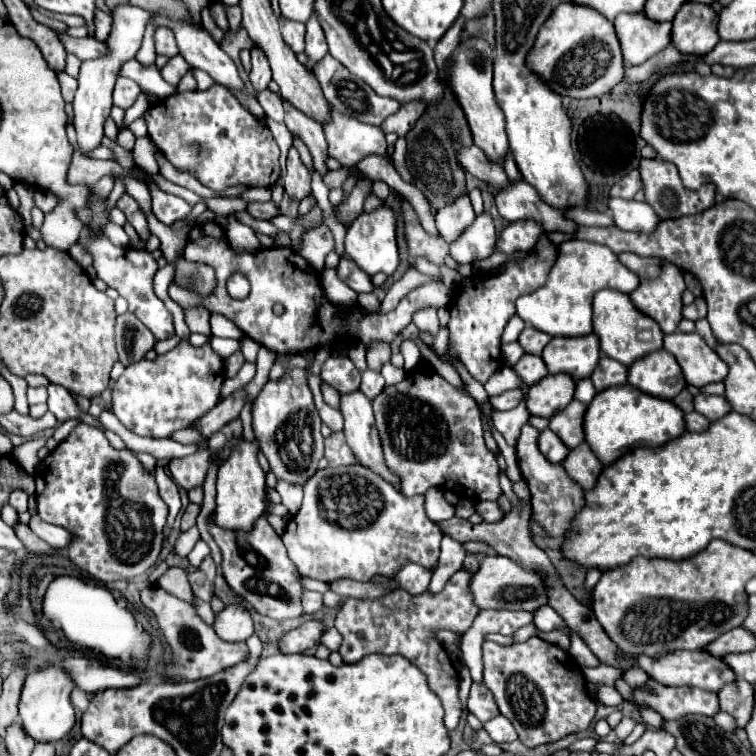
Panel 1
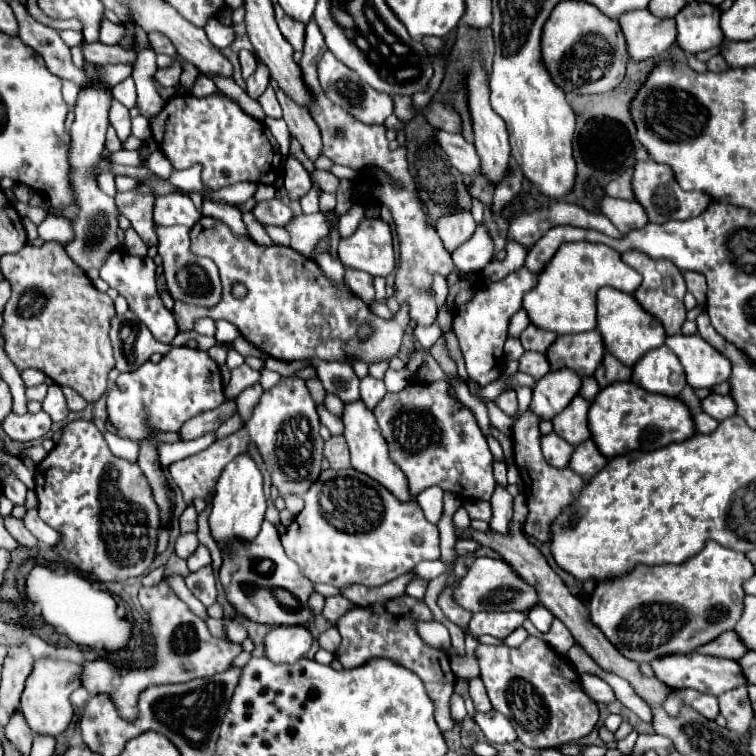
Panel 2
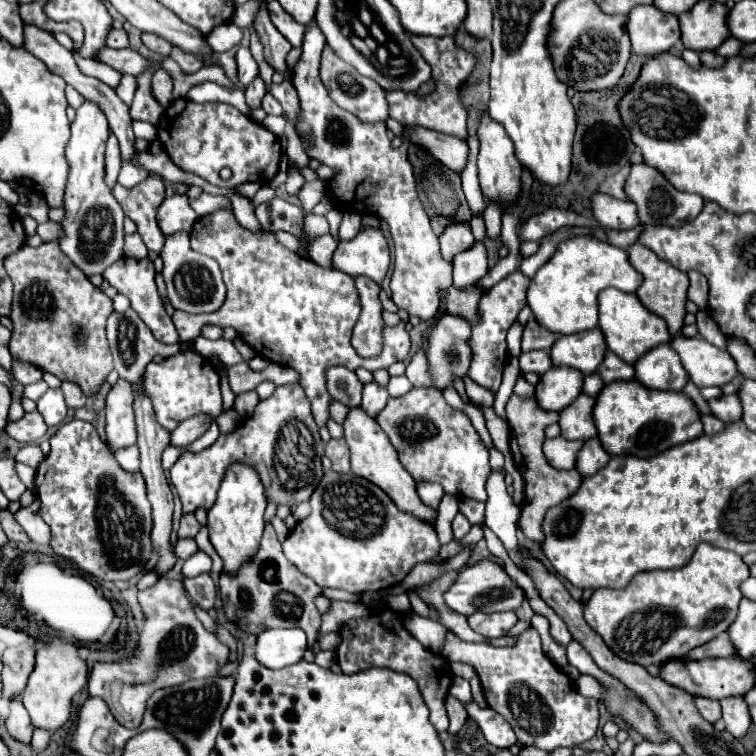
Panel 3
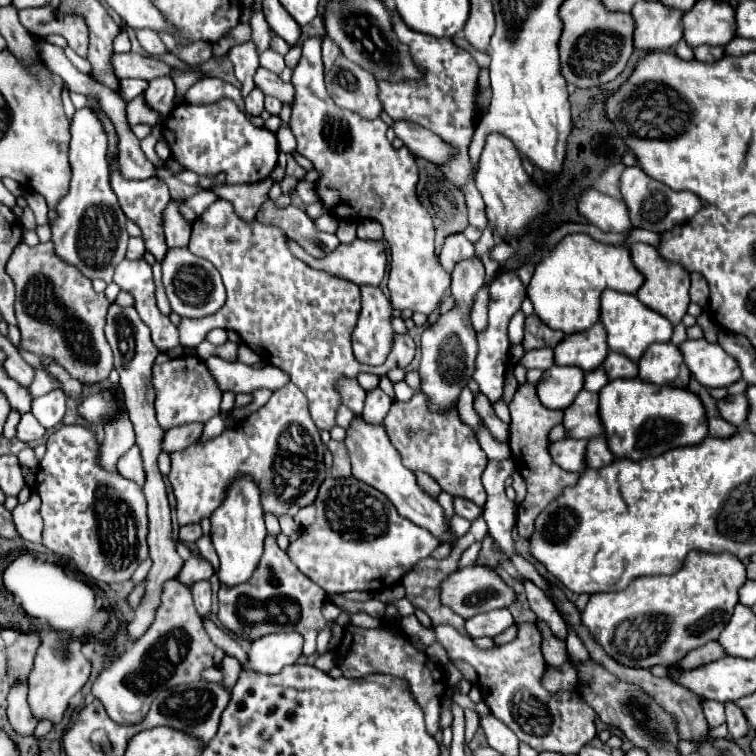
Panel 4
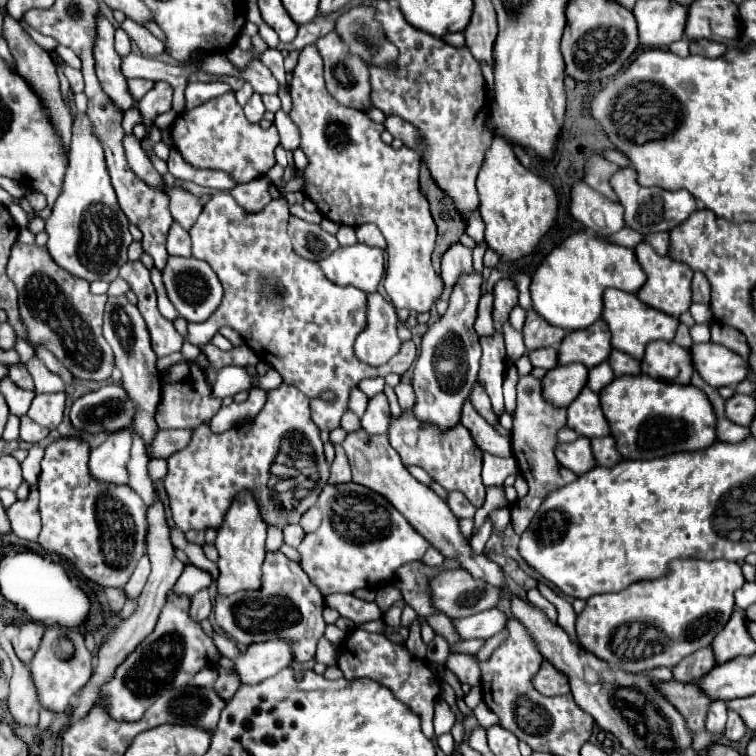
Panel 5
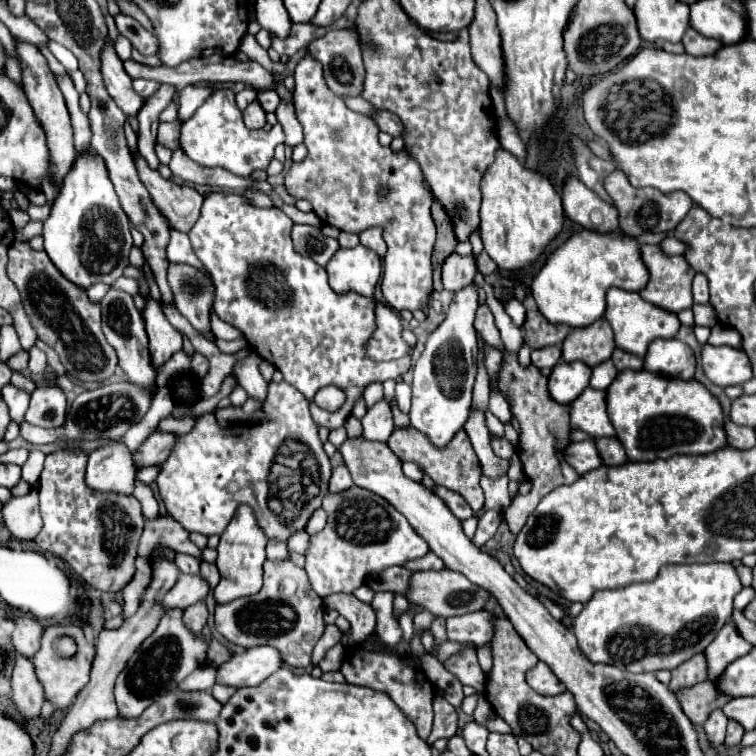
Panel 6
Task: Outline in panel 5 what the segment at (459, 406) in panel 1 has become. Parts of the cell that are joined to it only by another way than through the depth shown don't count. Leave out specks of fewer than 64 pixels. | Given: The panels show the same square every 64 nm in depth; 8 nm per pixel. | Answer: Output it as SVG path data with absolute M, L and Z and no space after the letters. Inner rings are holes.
M404 412L400 418L392 418L390 432L388 432L390 446L400 454L404 466L420 466L424 468L434 482L438 482L444 490L458 490L462 492L476 508L484 504L486 488L480 478L482 470L482 452L476 446L470 432L458 424L458 428L452 428L446 432L446 436L438 436L434 428L426 428L426 424L418 424L410 412Z

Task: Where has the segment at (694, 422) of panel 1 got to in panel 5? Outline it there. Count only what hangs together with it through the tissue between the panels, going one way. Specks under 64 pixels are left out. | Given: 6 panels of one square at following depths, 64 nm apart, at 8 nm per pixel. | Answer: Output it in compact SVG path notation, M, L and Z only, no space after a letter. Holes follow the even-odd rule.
M726 418L718 420L718 440L722 442L730 442L730 444L738 444L738 442L744 442L748 436L750 436L750 428L746 426L738 426Z

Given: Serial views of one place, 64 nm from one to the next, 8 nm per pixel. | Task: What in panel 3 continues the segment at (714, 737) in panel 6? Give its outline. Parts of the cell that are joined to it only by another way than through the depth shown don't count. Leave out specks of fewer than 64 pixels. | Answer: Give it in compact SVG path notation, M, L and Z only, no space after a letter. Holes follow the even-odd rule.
M696 698L696 708L700 710L700 714L710 722L716 724L722 718L722 708L718 700L710 700L710 698Z

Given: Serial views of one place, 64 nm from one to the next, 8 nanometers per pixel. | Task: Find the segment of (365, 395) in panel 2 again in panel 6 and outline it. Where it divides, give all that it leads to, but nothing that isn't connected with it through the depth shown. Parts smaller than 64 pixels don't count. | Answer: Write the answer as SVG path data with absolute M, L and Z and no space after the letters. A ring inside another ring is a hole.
M384 400L374 404L366 412L366 416L362 418L362 426L364 426L364 438L366 440L376 440L376 442L386 444L390 438L390 432L394 432L390 406Z

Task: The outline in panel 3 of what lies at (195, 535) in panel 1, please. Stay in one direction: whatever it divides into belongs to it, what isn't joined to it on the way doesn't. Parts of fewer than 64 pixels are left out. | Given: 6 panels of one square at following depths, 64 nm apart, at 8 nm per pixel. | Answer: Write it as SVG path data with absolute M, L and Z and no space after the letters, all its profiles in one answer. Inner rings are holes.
M180 538L180 540L178 540L178 544L176 544L176 548L174 548L174 552L176 552L176 556L178 556L178 558L186 560L186 558L190 558L192 554L196 554L196 552L198 552L198 546L196 546L196 542L194 542L194 540Z

